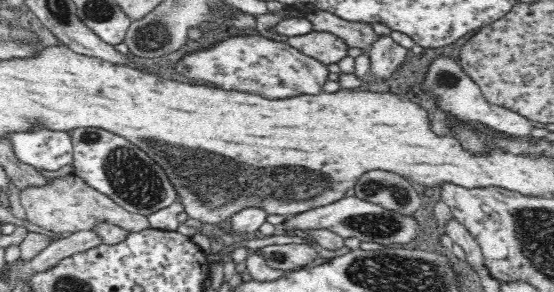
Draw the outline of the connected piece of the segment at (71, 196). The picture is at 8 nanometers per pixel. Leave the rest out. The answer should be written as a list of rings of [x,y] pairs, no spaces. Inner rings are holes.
[[[75,174],[50,180],[46,187],[28,187],[22,189],[20,202],[25,209],[27,221],[54,234],[92,230],[94,223],[108,221],[130,231],[142,231],[150,228],[148,217],[130,213],[118,207],[111,199],[86,185]]]

